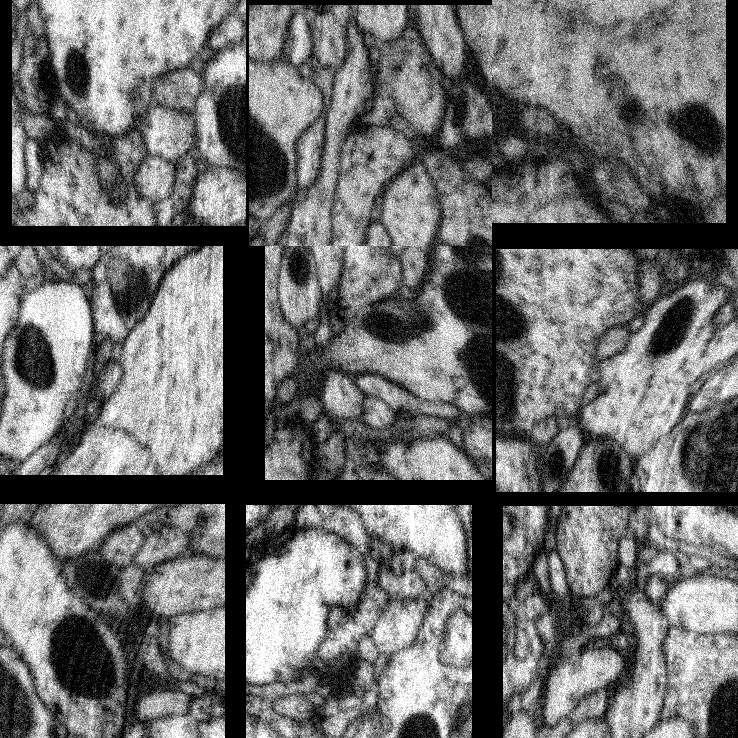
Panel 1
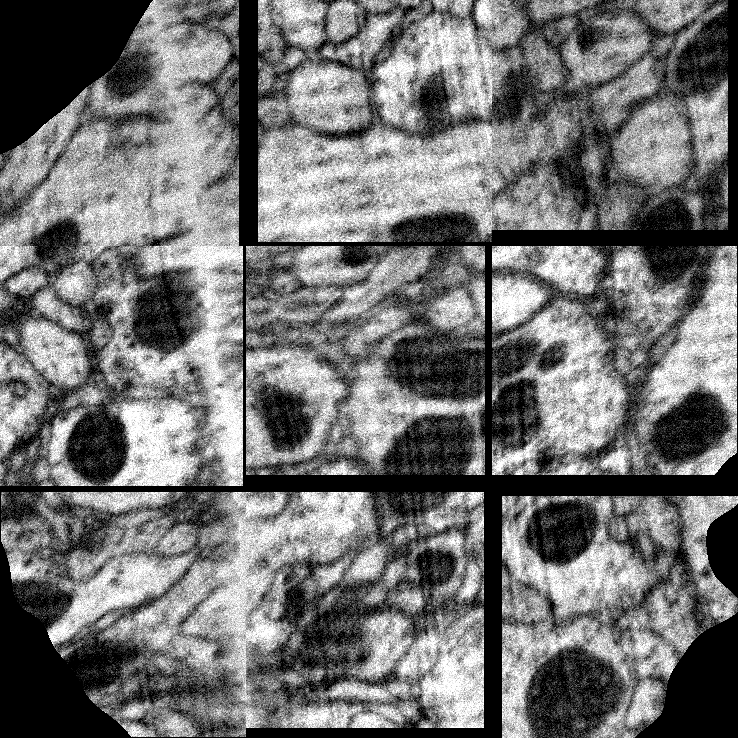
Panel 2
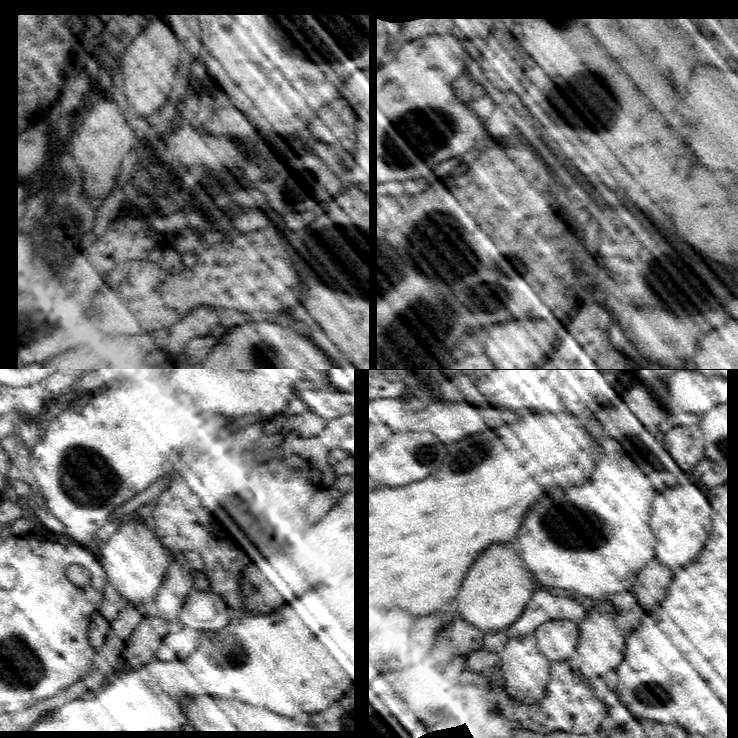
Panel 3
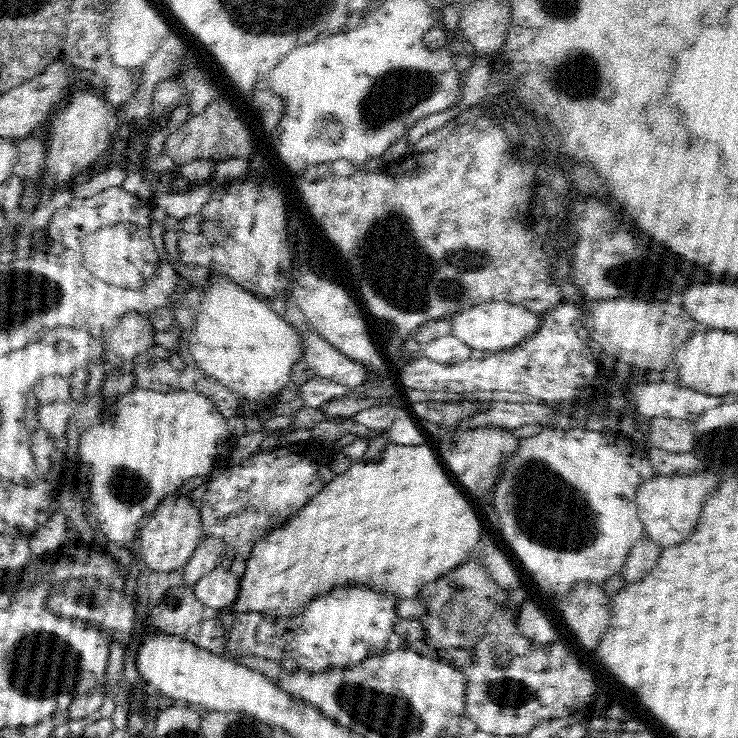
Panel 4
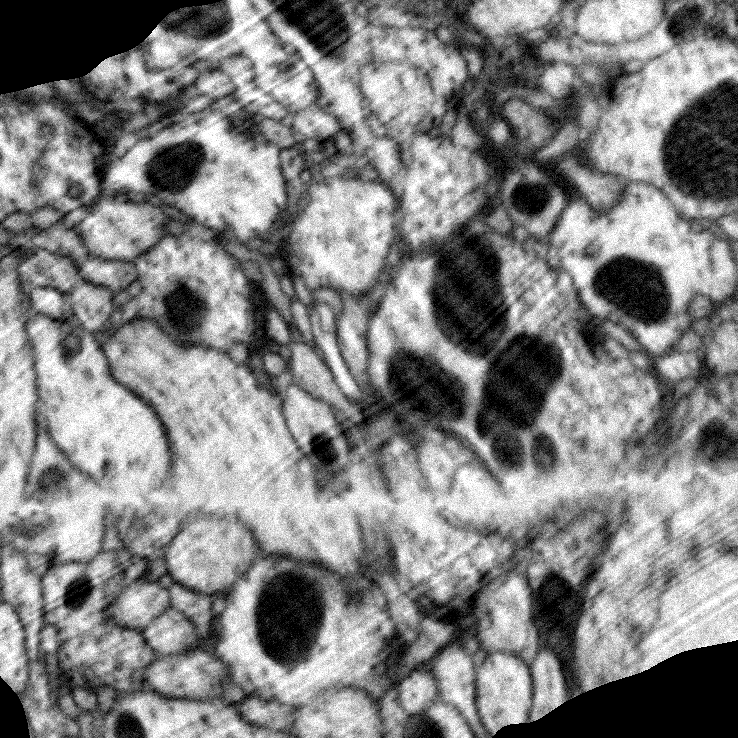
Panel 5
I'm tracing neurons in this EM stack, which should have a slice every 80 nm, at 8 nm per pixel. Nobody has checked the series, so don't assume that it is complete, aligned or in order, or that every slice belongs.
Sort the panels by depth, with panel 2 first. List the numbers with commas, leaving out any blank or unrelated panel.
2, 3, 5, 4, 1

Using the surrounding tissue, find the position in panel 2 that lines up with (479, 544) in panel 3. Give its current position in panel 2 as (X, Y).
(355, 153)

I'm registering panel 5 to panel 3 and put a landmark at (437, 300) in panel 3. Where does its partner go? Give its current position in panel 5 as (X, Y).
(479, 399)

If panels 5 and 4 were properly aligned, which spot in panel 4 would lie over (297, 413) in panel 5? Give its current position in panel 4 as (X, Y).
(409, 434)

